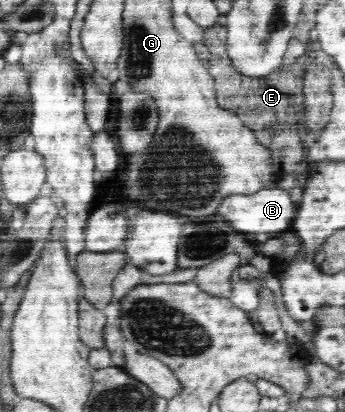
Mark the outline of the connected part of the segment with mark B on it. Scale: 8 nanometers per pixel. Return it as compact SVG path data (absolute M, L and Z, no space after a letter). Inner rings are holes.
M278 185L262 189L252 195L228 195L220 203L217 207L218 215L224 219L224 222L230 223L236 231L244 231L244 233L262 233L264 231L270 235L274 233L274 237L278 236L278 233L289 230L288 227L292 225L294 215L297 214L296 207L298 207L298 203L290 197L290 191L280 189Z

